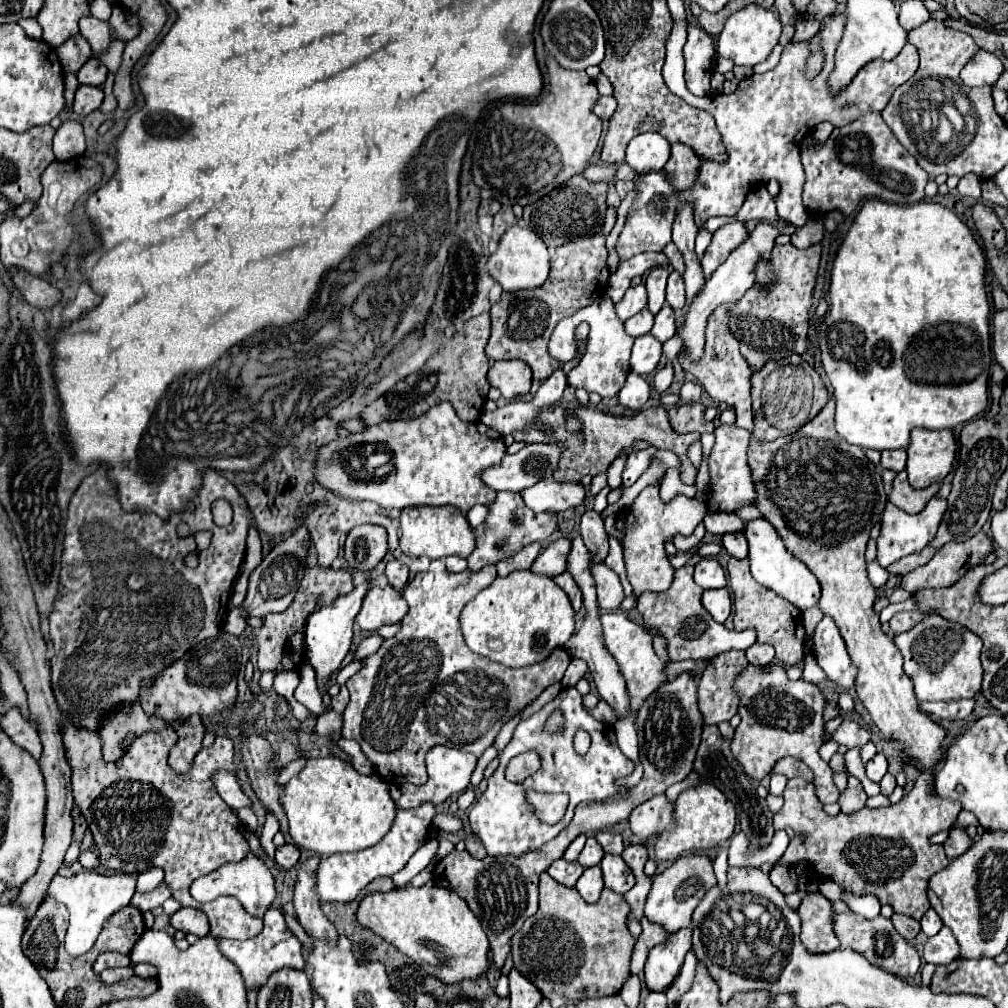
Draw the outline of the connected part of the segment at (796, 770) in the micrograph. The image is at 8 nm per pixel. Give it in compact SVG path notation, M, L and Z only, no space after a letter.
M793 759L777 761L771 773L781 773L781 775L785 775L789 779L791 777L803 777L803 779L811 781L811 771L809 771L809 767L803 761L793 761Z

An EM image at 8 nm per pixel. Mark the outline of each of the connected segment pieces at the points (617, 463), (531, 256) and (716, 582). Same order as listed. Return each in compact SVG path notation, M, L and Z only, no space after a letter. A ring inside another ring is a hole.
M623 451L623 455L617 455L617 459L609 465L609 469L607 469L607 483L609 483L609 487L611 489L615 489L615 487L619 487L621 485L621 471L623 471L623 467L625 467L625 461L627 461L627 451Z
M513 225L507 235L501 237L499 249L487 261L489 275L503 287L503 291L521 291L541 287L549 277L549 253L545 243L531 231Z
M701 557L695 565L695 583L701 589L725 587L725 571L713 557Z

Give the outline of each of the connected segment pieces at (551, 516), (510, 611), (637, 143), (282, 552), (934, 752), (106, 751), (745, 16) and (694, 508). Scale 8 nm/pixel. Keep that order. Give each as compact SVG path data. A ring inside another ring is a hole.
M499 493L497 499L489 505L489 517L487 521L477 529L477 547L473 553L467 557L469 569L479 571L489 563L499 563L517 551L521 551L525 545L533 541L543 541L547 539L555 525L557 525L557 515L555 513L535 513L531 511L525 503L521 493Z
M515 571L509 573L507 577L497 577L475 599L471 599L461 613L461 631L465 643L469 645L471 651L491 661L497 661L505 667L525 667L543 661L555 647L563 647L575 631L575 619L573 619L575 613L567 595L563 593L565 591L559 591L559 587L555 587L555 581L551 577L543 577L533 571Z
M641 133L627 145L625 161L637 171L661 171L669 159L669 143L659 133Z
M297 529L291 537L271 547L271 551L263 557L261 565L249 575L249 589L243 607L251 609L249 611L251 617L281 613L291 605L295 591L299 589L299 583L303 579L303 571L307 567L307 551L309 551L309 533L305 529Z
M829 399L823 411L797 431L797 437L807 439L787 435L771 443L751 441L747 461L757 489L755 507L775 527L787 551L803 561L819 579L819 609L823 615L833 617L845 639L847 651L859 669L855 689L861 703L871 713L873 723L883 735L903 741L905 753L917 759L921 767L933 767L941 759L939 743L945 731L919 711L913 683L903 671L903 657L893 639L881 631L879 615L873 611L877 591L867 577L865 545L871 527L879 523L887 505L881 471L879 467L855 467L855 459L867 461L863 449L859 457L855 457L853 447L847 449L845 457L813 457L811 453L817 441L843 443L835 431L833 415L835 401ZM795 449L801 453L799 457L795 457Z
M139 703L115 711L111 717L103 721L99 731L99 737L103 739L103 759L115 761L123 755L123 751L119 749L119 743L125 739L127 733L141 735L145 731L163 729L163 727L167 727L167 721L159 717L147 717Z
M753 3L735 11L727 19L725 29L721 31L717 39L717 55L731 59L735 65L757 65L757 63L763 63L771 55L773 47L779 41L779 35L781 35L781 21L775 9L755 7Z
M661 481L655 485L647 485L635 499L635 503L619 513L625 523L625 537L623 537L623 559L627 569L627 579L639 597L645 591L663 593L673 583L673 565L665 553L665 543L673 541L675 535L691 535L695 527L703 521L707 507L695 499L685 495L675 495L671 501L661 501L659 497Z

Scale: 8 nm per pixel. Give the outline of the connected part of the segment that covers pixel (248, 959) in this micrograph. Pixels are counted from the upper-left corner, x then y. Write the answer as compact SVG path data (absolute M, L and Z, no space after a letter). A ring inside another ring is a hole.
M273 907L265 913L265 927L257 937L251 937L251 939L245 939L245 941L219 939L217 945L219 945L219 951L231 963L235 963L239 967L247 991L251 991L255 987L257 989L263 987L263 983L273 975L273 971L279 971L283 967L297 967L299 971L305 969L305 959L301 955L299 939L289 931L289 927L285 923L285 917L283 917L283 911L273 909Z

